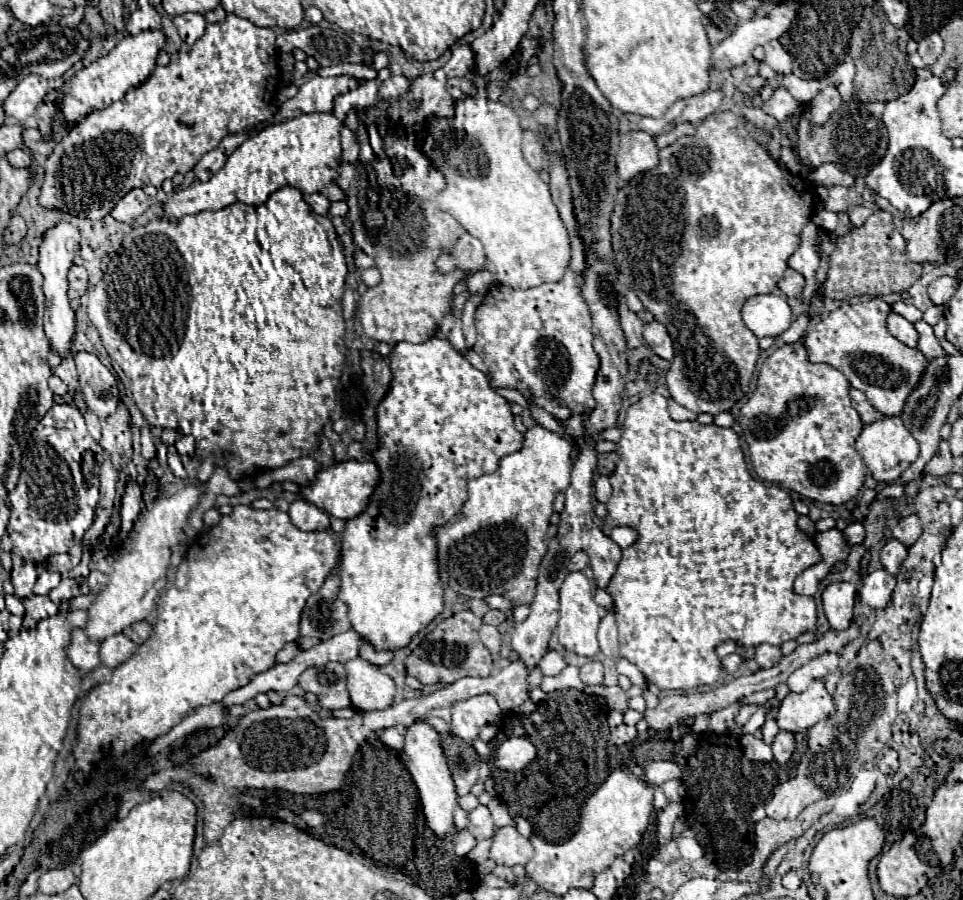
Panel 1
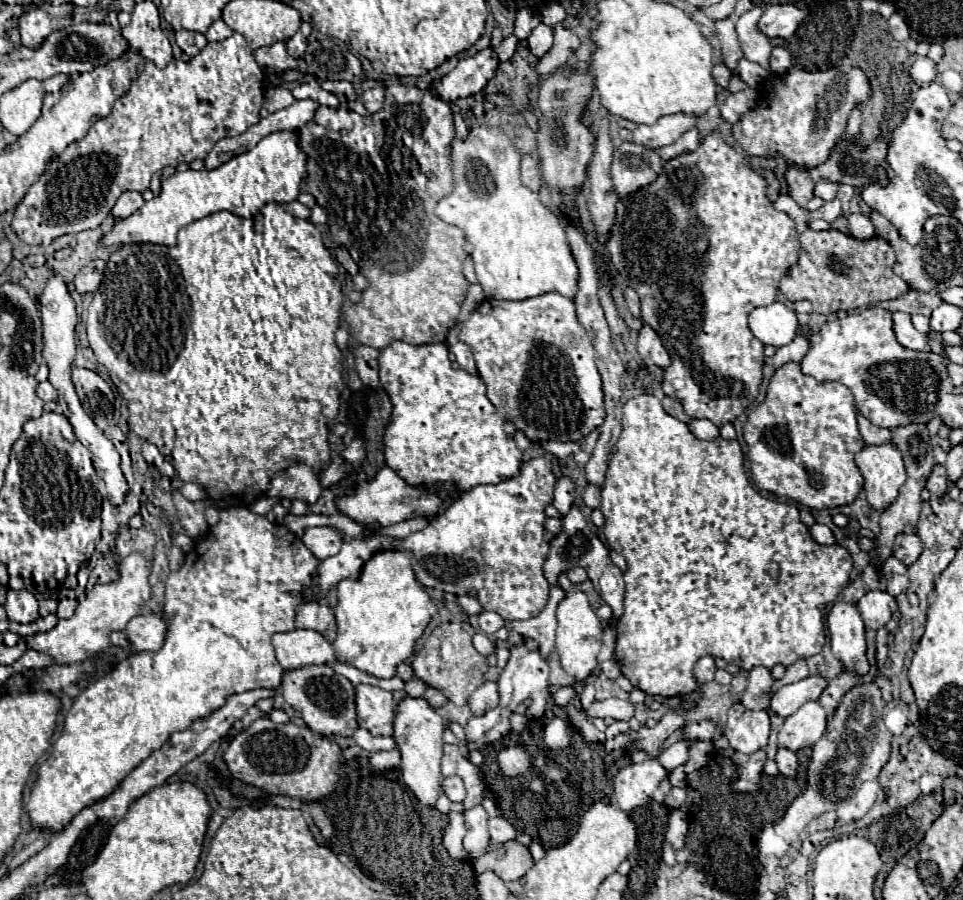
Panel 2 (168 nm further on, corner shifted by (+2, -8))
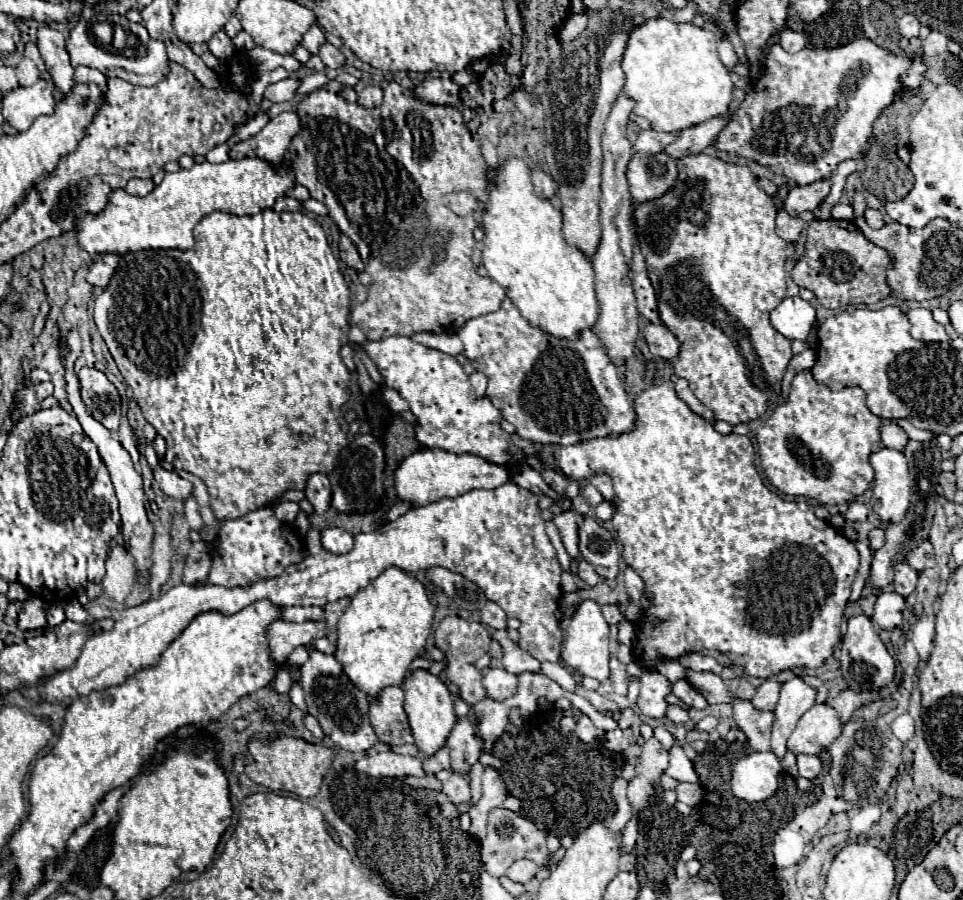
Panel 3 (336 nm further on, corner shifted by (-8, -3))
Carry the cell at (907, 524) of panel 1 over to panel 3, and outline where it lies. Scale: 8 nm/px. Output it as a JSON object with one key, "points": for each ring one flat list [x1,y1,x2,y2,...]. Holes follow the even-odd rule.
{"points":[[924,540,918,548,910,550,908,556,906,556,906,562,908,562,914,570,918,570,918,572,924,570,924,568,934,566,934,564,936,564,936,562,934,562,934,548,932,548,930,540]]}

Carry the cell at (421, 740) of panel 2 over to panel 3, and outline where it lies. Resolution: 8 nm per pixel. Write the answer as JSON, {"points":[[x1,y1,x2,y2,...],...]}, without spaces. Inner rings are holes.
{"points":[[418,670,414,674,410,674,404,684,402,690,406,692,406,700,404,700,404,710,408,716,408,722,412,726,412,736,414,736,414,744,418,746,420,754,424,758,434,756,440,748,444,748,448,734,452,732,452,726,456,724,456,714,454,714,454,698,448,692,448,688,444,686,444,682,438,676,428,674,426,670]]}

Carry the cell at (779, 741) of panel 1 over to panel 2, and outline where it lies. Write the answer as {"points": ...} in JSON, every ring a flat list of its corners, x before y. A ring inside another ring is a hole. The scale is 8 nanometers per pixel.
{"points":[[778,749,778,755,776,755,776,763,778,763,778,769,784,777,796,777,798,773,798,757,794,751,788,751,788,749]]}

